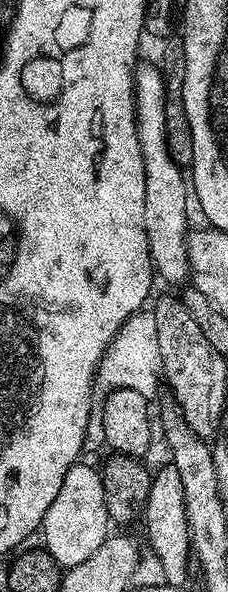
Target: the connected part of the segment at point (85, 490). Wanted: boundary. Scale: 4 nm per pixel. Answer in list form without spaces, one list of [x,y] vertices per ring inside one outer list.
[[[78,461],[67,471],[62,488],[41,523],[40,535],[44,537],[44,549],[50,552],[61,568],[76,566],[90,559],[109,537],[108,527],[110,520],[106,513],[105,489],[100,471],[84,464],[84,461]]]

